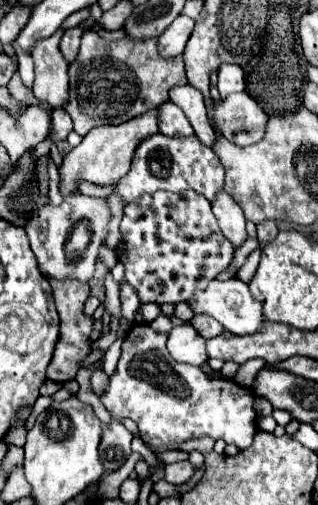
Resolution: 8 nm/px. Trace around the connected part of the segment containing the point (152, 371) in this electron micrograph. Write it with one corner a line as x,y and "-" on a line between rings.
146,323
134,325
124,343
116,373
102,397
112,417
128,417
138,425
140,437
150,447
170,449
188,439
212,437
248,449
256,435
254,395
228,379
210,379
200,367
178,363
166,349
166,333
152,331

